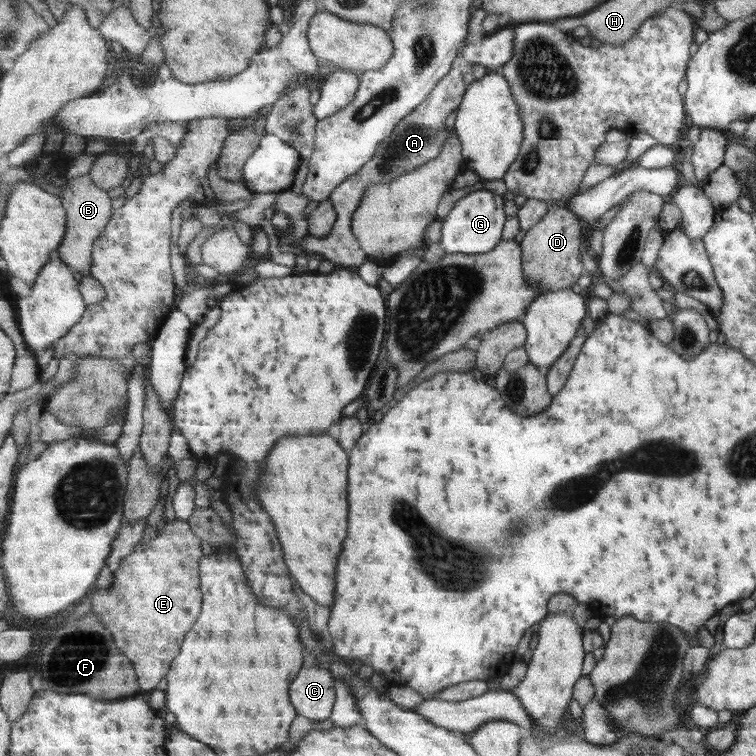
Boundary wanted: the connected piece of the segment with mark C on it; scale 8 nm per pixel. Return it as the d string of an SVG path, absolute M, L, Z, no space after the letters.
M305 667L292 683L291 699L299 715L314 721L327 720L336 702L336 680L329 669Z

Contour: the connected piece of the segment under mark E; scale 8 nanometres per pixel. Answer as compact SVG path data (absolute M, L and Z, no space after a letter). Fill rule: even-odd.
M177 518L160 527L155 539L139 541L134 552L121 562L119 570L114 573L114 581L107 590L98 589L90 595L92 609L101 622L112 632L116 645L126 654L137 672L137 680L143 691L153 691L161 680L167 678L169 668L179 656L187 632L200 619L204 606L204 594L201 588L200 566L203 557L201 538L199 538L187 521Z

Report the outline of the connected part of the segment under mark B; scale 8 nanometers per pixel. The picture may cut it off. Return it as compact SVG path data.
M89 173L81 177L67 180L67 184L62 188L61 200L67 212L67 227L65 238L59 254L65 264L75 272L82 273L82 276L92 275L93 266L93 246L97 239L104 233L107 225L111 222L113 206L111 206L111 196L107 191L101 189L93 183Z

